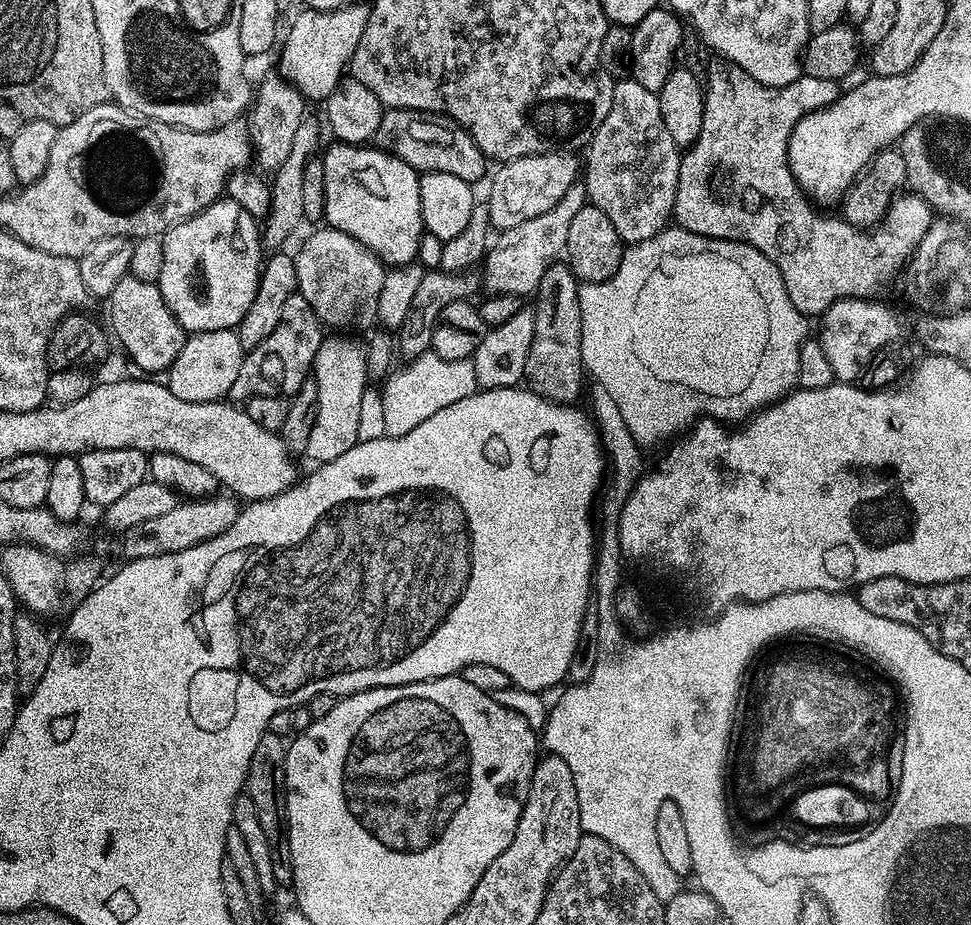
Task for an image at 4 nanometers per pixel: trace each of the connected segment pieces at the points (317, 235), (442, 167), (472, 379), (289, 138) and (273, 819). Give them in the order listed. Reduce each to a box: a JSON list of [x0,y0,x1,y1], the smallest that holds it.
[[295,226,387,328],[374,108,489,185],[380,350,477,436],[246,74,306,174],[246,732,292,885]]

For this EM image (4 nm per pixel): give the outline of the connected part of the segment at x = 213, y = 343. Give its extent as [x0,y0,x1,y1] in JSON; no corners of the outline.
[167,328,245,402]

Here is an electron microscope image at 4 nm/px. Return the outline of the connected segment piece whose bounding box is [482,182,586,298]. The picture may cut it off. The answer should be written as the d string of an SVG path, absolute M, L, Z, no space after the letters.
M577 182L566 190L566 194L546 214L538 214L538 218L530 218L530 222L522 222L513 228L503 229L499 233L500 241L489 247L482 261L482 288L485 293L514 294L521 298L530 297L537 291L546 270L557 259L556 256L568 247L570 221L578 210L586 203L583 183Z

